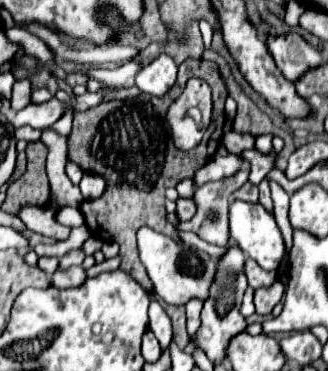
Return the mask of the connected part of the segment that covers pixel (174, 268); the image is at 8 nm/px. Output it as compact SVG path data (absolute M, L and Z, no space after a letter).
M146 226L138 230L138 250L140 250L140 260L154 284L154 292L164 302L186 304L194 296L206 300L208 288L212 284L212 276L216 274L216 262L206 252L192 250L184 244L178 244L170 236L160 234Z

